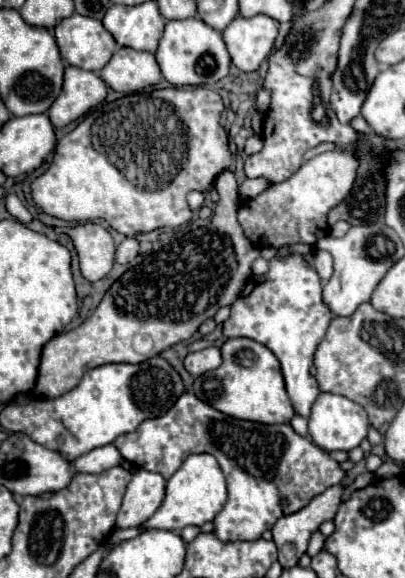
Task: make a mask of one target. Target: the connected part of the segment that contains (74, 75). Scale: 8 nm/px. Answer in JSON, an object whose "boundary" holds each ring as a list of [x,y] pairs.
{"boundary":[[[67,66],[63,90],[51,104],[49,118],[55,128],[67,126],[69,122],[83,116],[89,108],[97,106],[105,96],[107,84],[95,72]]]}

